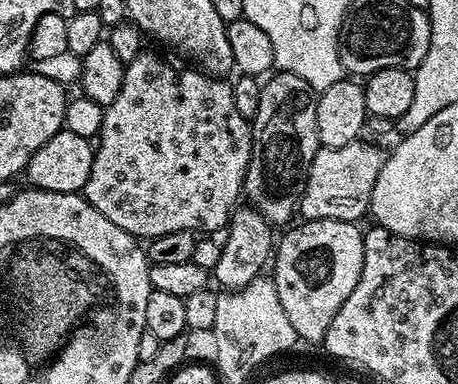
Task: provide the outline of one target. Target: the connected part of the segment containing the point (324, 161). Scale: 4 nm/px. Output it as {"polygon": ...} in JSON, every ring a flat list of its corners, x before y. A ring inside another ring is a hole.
{"polygon":[[365,139,347,143,347,147,320,146,315,159,311,159,299,206,300,216,306,221,339,219,360,222,360,217,369,213,371,191,375,191,375,179,379,179,385,158,384,152,380,153,375,146,368,145]]}

